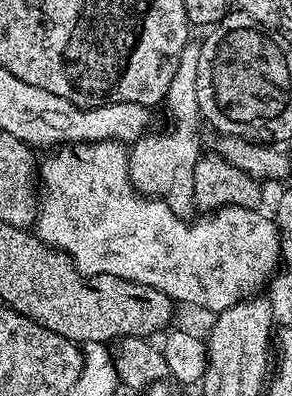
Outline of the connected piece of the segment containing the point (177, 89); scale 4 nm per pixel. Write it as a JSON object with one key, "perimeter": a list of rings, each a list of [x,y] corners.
{"perimeter":[[[190,44],[183,48],[183,56],[179,56],[179,68],[175,68],[171,88],[163,103],[163,109],[169,113],[169,134],[146,132],[127,150],[129,178],[134,187],[146,196],[156,196],[162,199],[171,209],[182,216],[188,215],[189,209],[194,209],[195,164],[203,153],[203,147],[197,136],[197,125],[202,125],[203,122],[197,95],[200,51],[200,45]]]}

